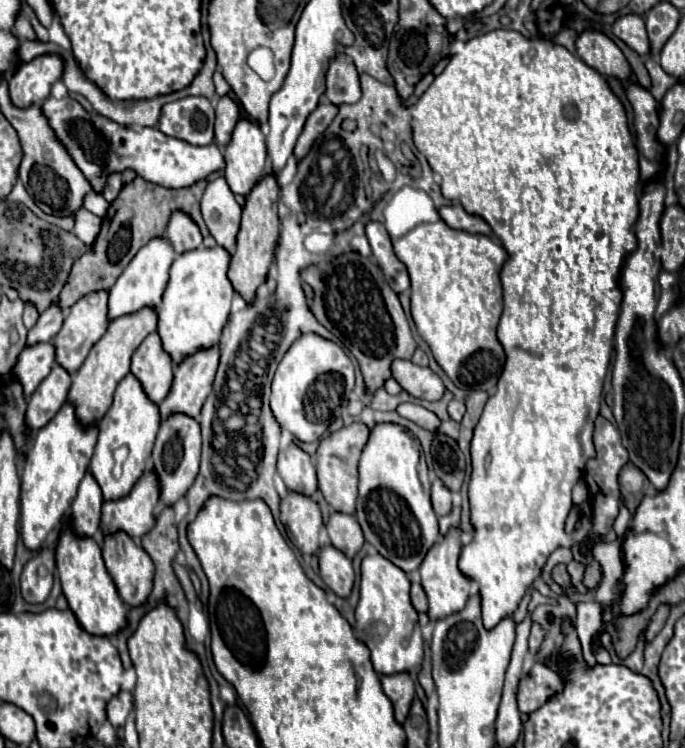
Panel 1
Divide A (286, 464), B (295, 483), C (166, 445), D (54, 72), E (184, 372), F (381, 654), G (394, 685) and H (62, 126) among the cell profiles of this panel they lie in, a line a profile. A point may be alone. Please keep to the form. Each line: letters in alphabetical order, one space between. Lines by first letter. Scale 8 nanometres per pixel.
A B
C
D
E
F
G
H

